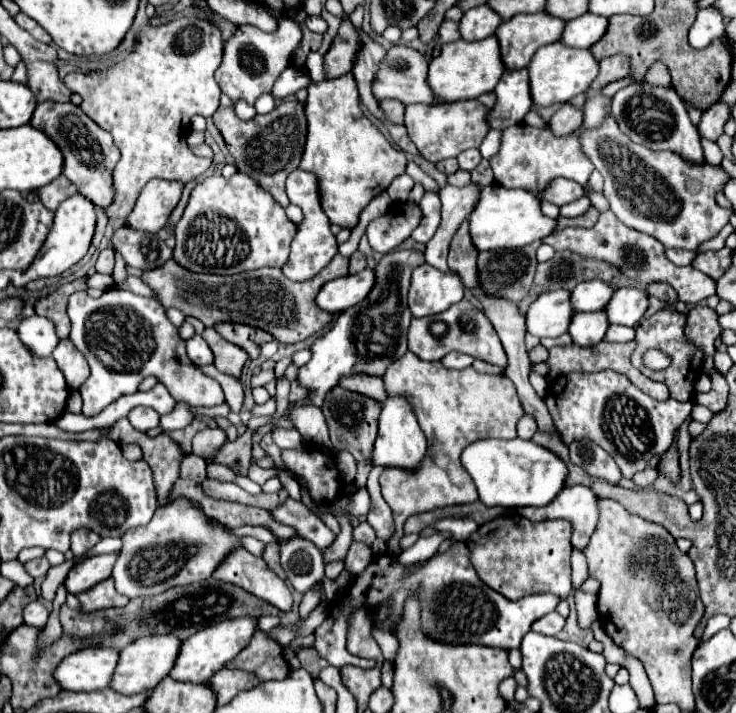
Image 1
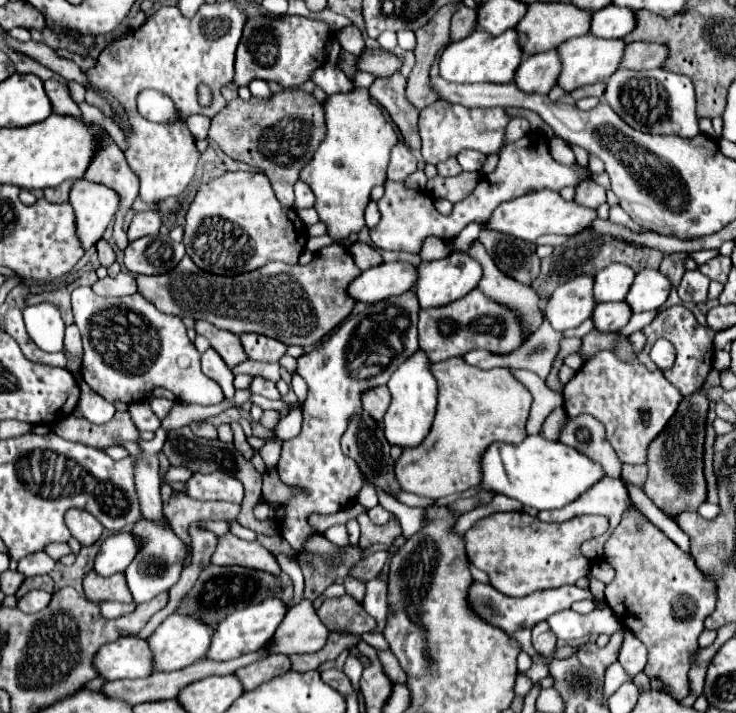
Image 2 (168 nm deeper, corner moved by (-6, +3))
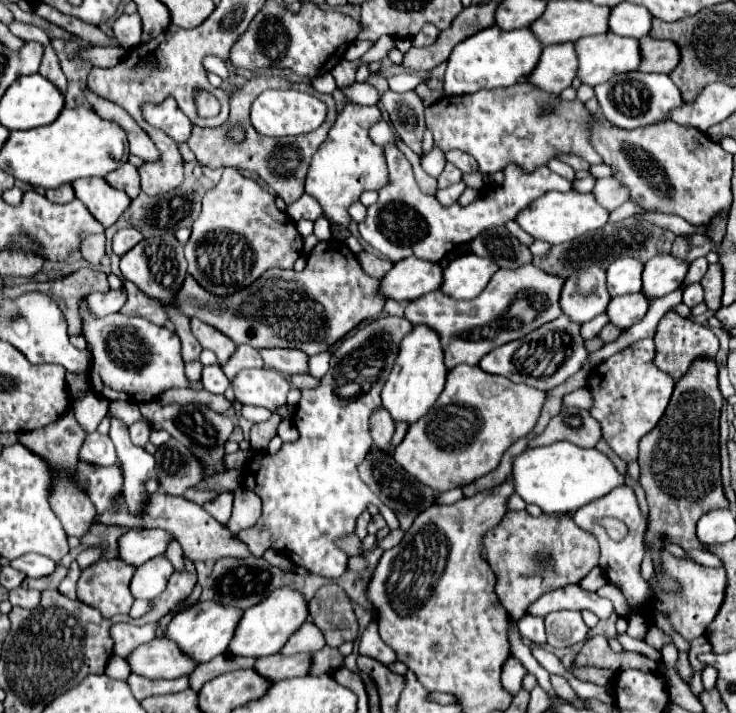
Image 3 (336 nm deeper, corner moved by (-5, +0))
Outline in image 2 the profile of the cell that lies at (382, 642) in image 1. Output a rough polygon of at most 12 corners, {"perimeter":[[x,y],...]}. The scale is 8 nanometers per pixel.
{"perimeter":[[347,594],[325,600],[317,616],[331,632],[363,634],[375,620]]}

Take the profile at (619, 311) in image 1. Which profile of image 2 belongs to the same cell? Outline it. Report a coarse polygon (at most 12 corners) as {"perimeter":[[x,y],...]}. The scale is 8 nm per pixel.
{"perimeter":[[641,270],[625,302],[635,314],[659,310],[671,282],[659,270]]}

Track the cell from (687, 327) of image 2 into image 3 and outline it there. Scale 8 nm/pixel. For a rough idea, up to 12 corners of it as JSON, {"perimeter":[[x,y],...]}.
{"perimeter":[[668,311],[654,341],[658,369],[676,381],[698,357],[714,357],[710,327]]}

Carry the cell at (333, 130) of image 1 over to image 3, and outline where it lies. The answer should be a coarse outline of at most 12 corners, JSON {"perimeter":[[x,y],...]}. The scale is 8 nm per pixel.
{"perimeter":[[346,105],[316,151],[306,193],[348,227],[362,191],[388,185],[368,137],[376,105]]}

